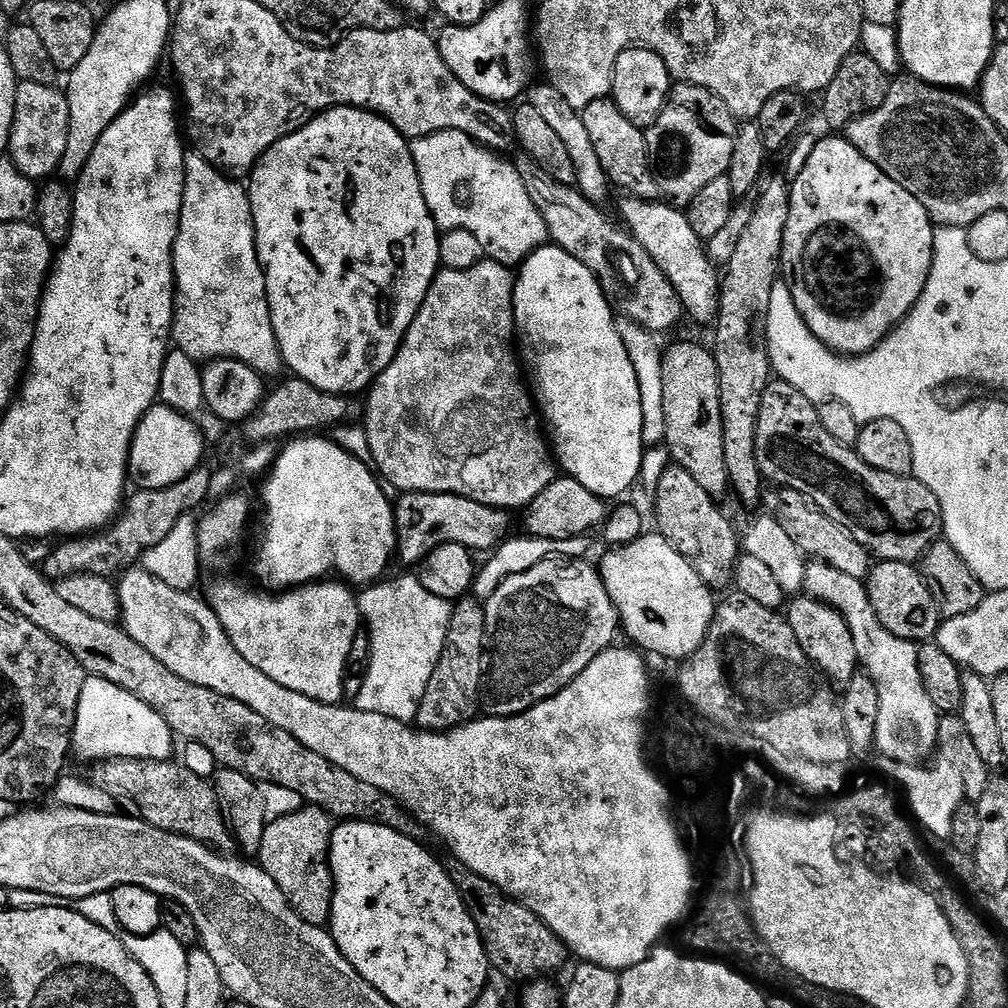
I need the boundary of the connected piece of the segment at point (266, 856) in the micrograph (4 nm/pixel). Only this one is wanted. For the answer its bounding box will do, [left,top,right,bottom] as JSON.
[258,806,334,928]

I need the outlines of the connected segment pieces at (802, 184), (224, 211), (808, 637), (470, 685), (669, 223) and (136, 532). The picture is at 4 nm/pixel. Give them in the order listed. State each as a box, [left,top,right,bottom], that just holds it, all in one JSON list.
[[780,142,936,356],[171,150,286,378],[786,594,858,689],[414,598,486,732],[620,195,720,325],[42,467,212,582]]

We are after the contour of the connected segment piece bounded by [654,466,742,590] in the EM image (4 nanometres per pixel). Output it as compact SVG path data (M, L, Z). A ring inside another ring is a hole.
M670 466L662 474L654 493L656 499L656 524L659 535L664 536L694 566L698 578L713 590L727 589L733 583L736 562L742 552L738 532L732 529L730 521L724 517L717 501L702 486L698 486L686 470Z

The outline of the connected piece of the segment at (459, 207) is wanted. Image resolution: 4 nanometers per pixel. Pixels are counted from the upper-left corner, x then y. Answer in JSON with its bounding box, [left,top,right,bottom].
[410,132,549,266]

